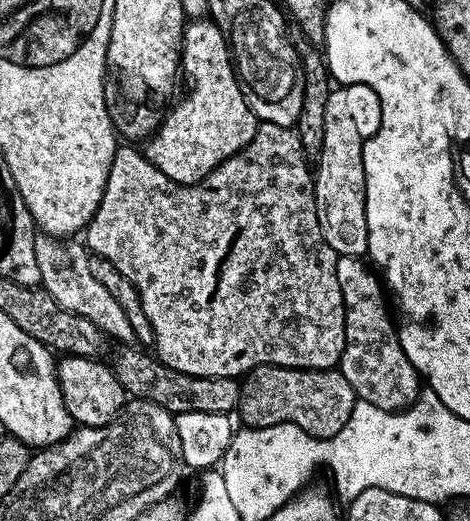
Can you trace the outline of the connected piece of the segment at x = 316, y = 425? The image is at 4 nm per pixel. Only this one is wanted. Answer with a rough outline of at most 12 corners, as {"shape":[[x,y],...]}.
{"shape":[[258,366],[237,414],[315,438],[347,427],[355,389],[338,368]]}

